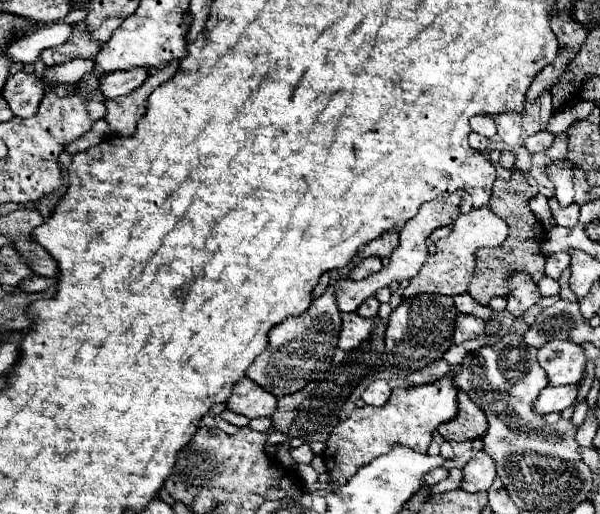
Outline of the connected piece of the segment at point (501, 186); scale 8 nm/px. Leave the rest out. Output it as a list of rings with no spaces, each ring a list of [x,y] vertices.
[[[513,171],[513,175],[509,179],[503,179],[503,177],[495,179],[489,207],[497,217],[501,217],[509,225],[509,237],[499,247],[493,247],[493,249],[483,247],[481,251],[477,249],[477,253],[475,253],[475,271],[473,271],[467,293],[479,305],[489,305],[489,301],[493,297],[507,297],[511,293],[511,289],[509,289],[511,273],[527,273],[533,281],[541,281],[545,277],[545,273],[543,273],[545,255],[541,253],[541,243],[545,241],[547,233],[527,207],[529,191],[537,191],[537,187],[531,187],[525,181],[521,171]]]

